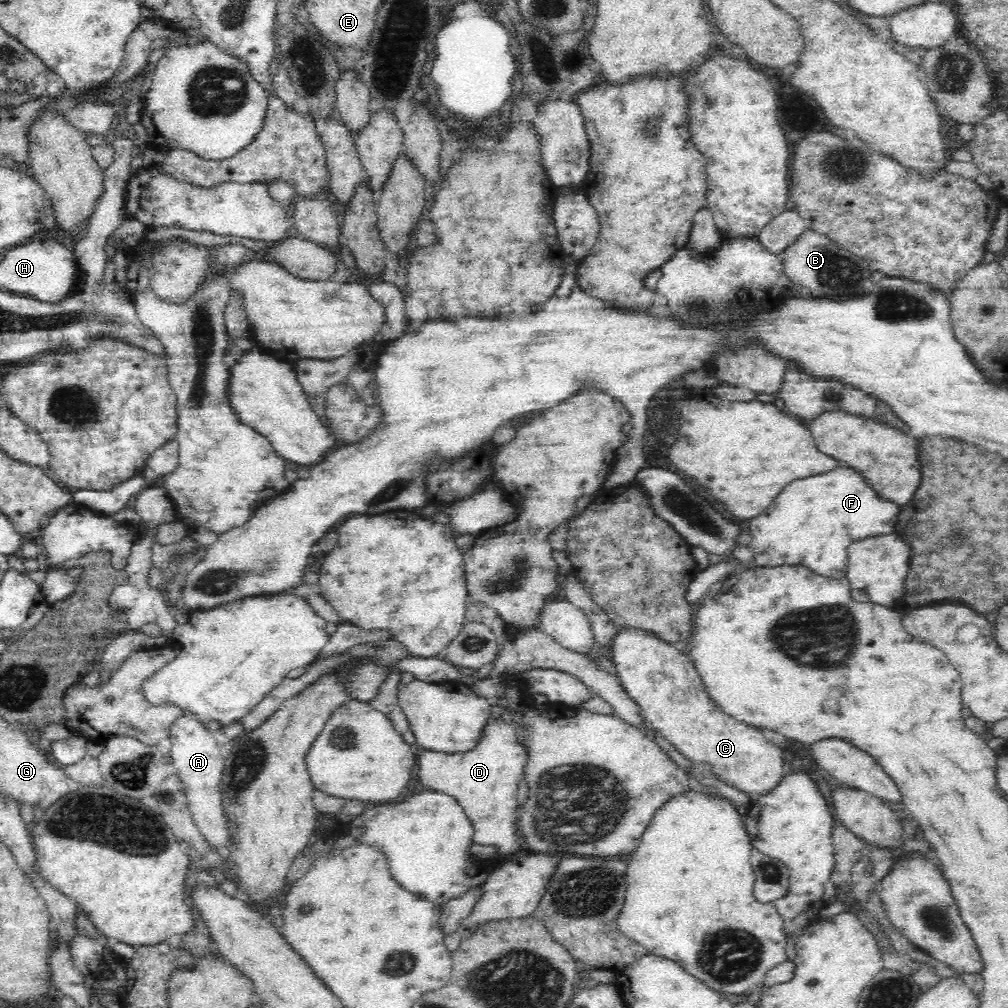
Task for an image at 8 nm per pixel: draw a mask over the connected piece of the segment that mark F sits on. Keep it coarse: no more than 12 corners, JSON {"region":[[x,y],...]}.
{"region":[[842,465],[748,522],[754,566],[846,576],[846,548],[899,506]]}

